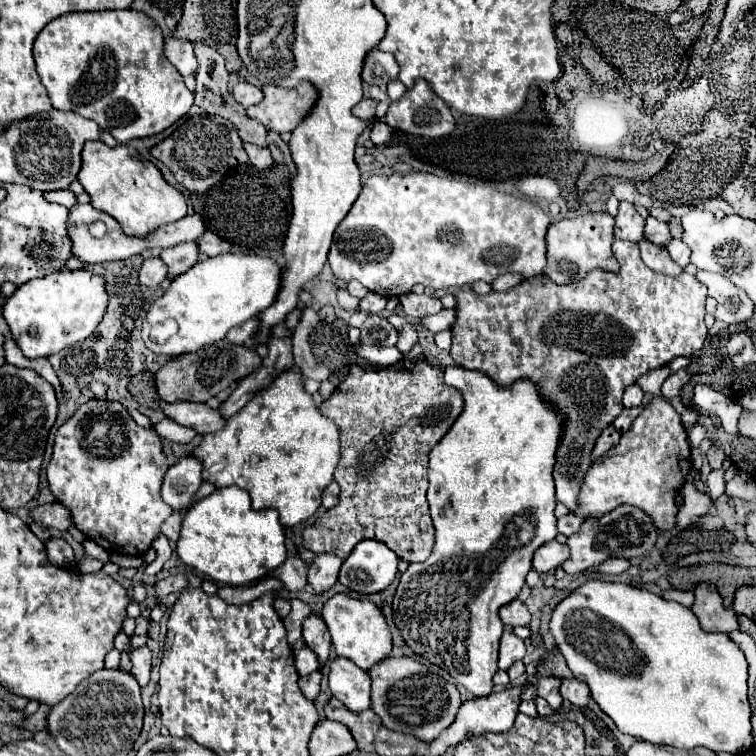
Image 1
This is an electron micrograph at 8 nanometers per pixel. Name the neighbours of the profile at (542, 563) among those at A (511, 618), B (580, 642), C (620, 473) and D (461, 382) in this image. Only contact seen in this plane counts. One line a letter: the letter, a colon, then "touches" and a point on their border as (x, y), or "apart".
A: apart
B: apart
C: apart
D: touches (536, 549)

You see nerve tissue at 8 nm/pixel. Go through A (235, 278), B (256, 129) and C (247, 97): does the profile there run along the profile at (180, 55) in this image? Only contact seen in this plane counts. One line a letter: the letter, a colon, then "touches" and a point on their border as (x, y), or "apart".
A: apart
B: touches (196, 59)
C: apart

